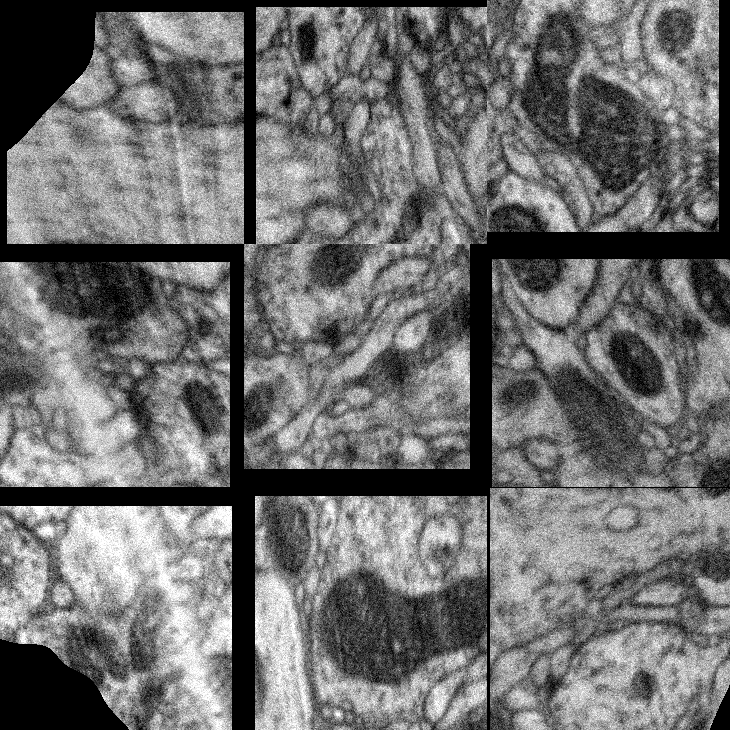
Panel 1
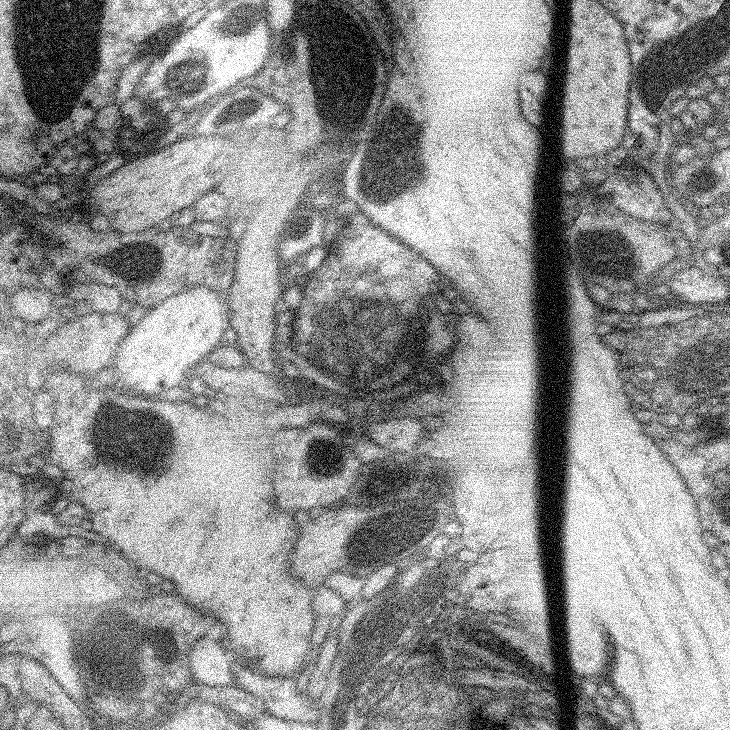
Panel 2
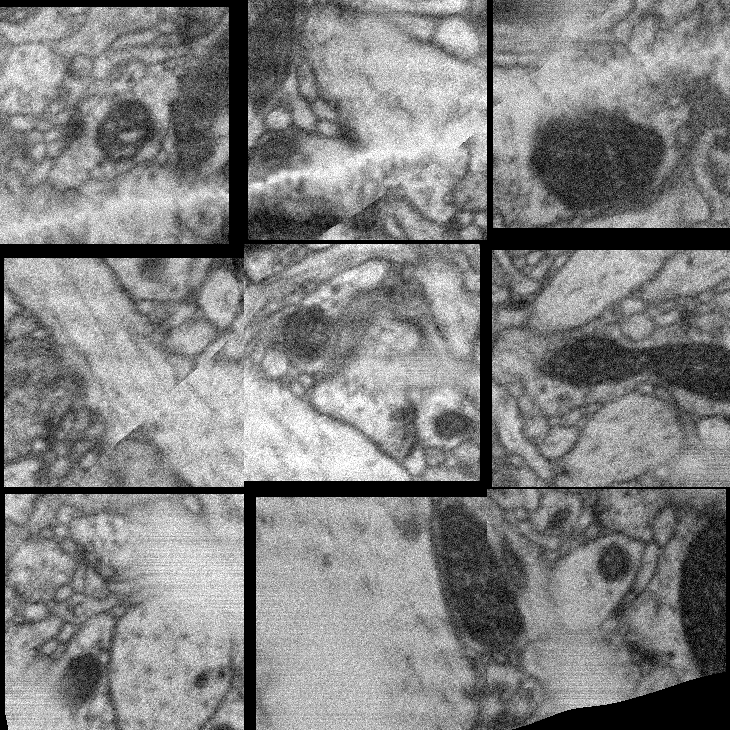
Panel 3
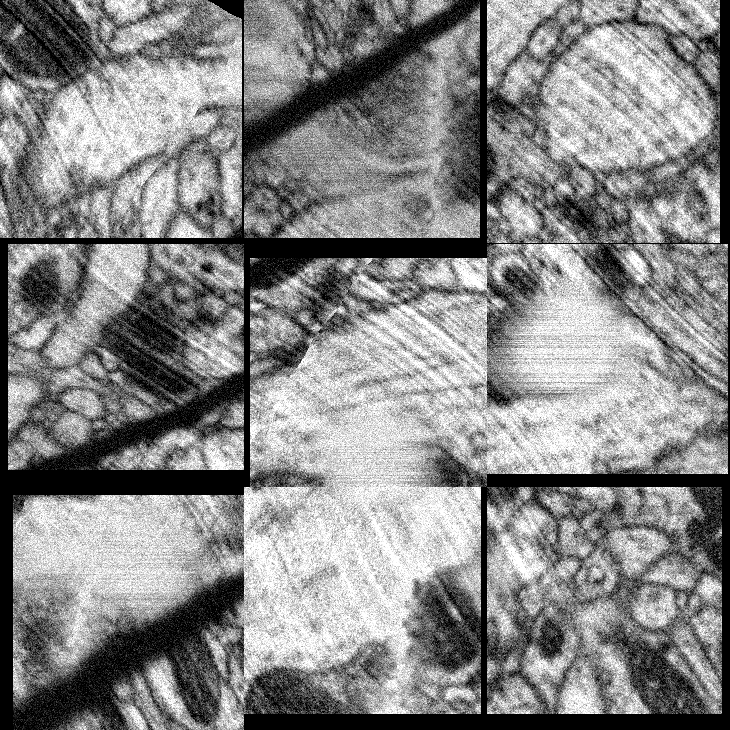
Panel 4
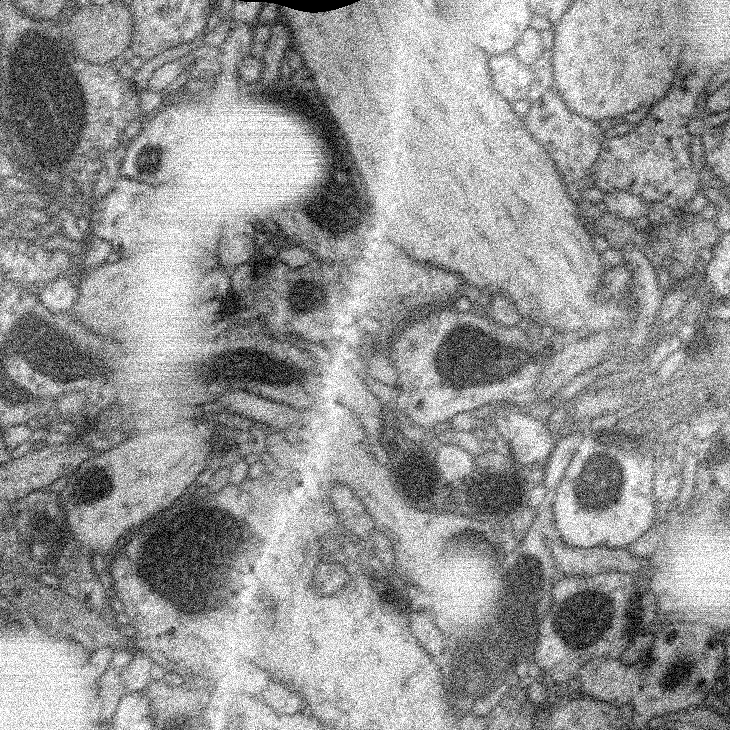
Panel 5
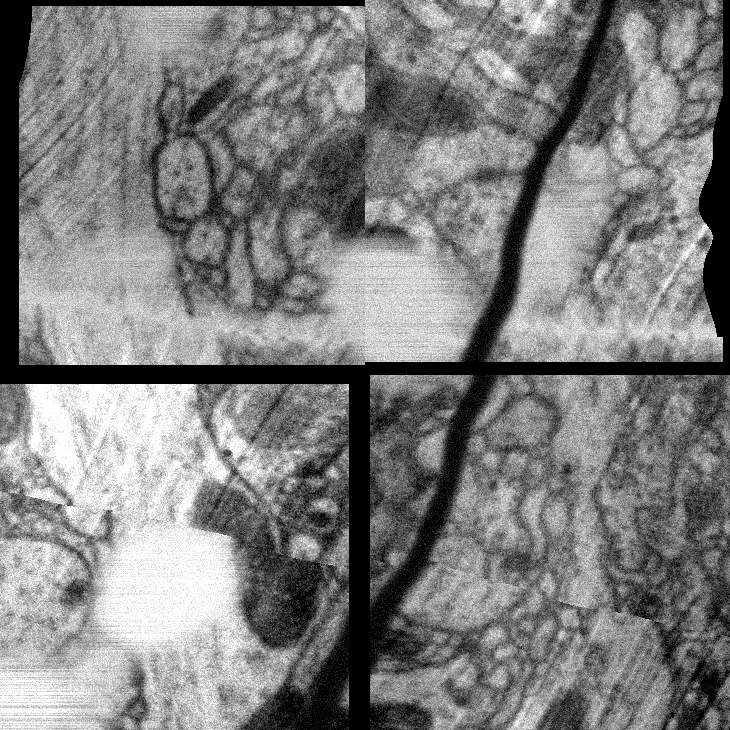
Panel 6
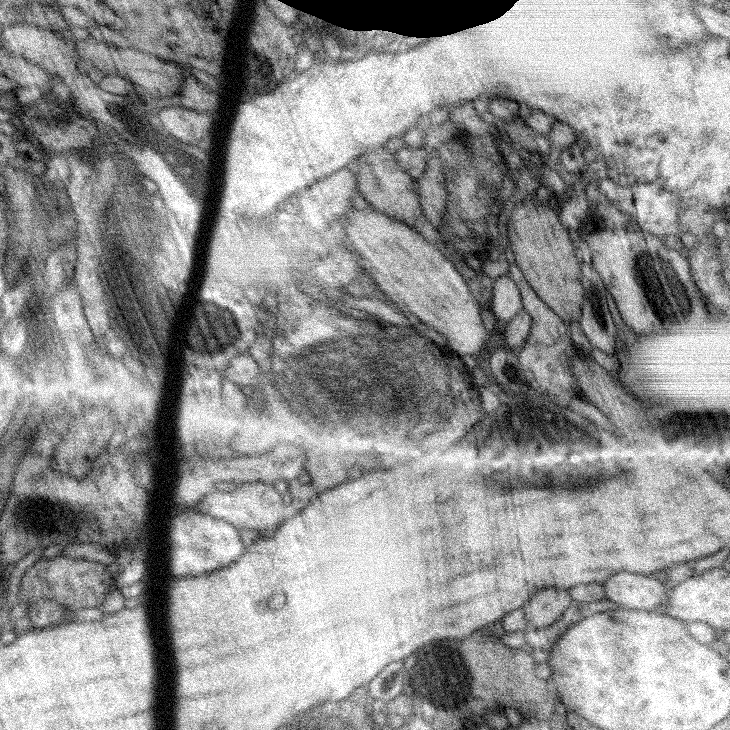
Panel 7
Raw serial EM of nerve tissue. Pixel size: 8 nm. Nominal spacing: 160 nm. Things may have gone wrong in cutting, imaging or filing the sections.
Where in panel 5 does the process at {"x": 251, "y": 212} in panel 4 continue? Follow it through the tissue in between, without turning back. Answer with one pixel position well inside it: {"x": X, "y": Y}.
{"x": 531, "y": 441}

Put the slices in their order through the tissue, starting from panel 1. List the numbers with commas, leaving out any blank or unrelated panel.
1, 5, 3, 2, 6, 7, 4

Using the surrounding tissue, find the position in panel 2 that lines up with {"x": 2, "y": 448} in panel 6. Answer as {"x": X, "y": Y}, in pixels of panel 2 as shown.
{"x": 595, "y": 224}

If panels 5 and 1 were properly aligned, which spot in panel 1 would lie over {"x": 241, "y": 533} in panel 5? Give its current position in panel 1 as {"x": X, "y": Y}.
{"x": 354, "y": 578}

